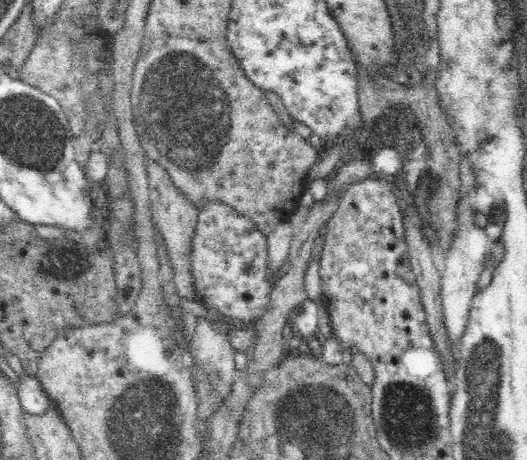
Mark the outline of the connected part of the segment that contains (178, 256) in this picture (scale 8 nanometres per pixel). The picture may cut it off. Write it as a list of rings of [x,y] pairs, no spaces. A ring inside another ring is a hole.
[[[145,151],[144,156],[146,156],[146,177],[149,185],[152,221],[162,234],[164,243],[166,243],[168,259],[174,274],[175,289],[180,299],[195,301],[196,286],[194,286],[194,276],[192,276],[192,270],[190,270],[190,253],[199,208],[172,183],[170,175],[164,167],[150,159]]]

